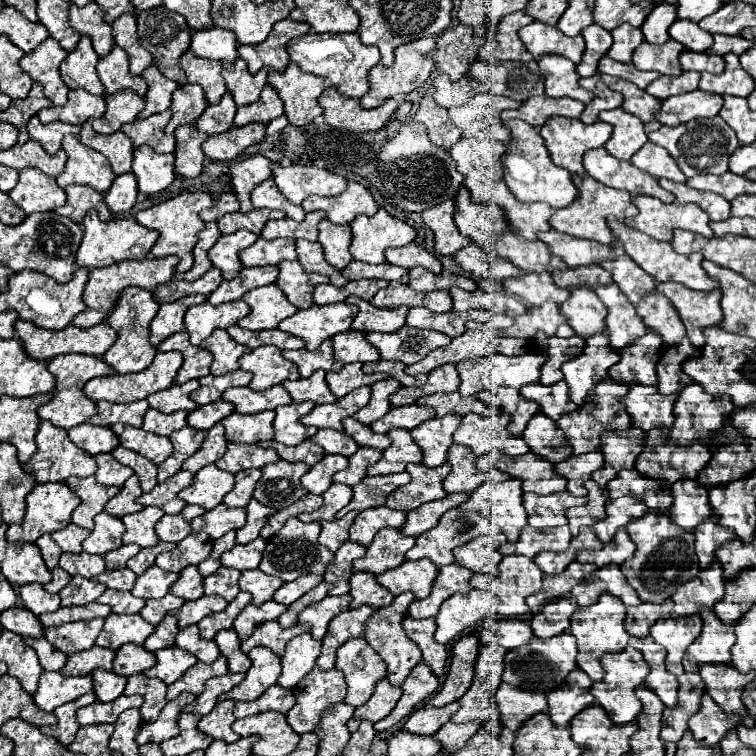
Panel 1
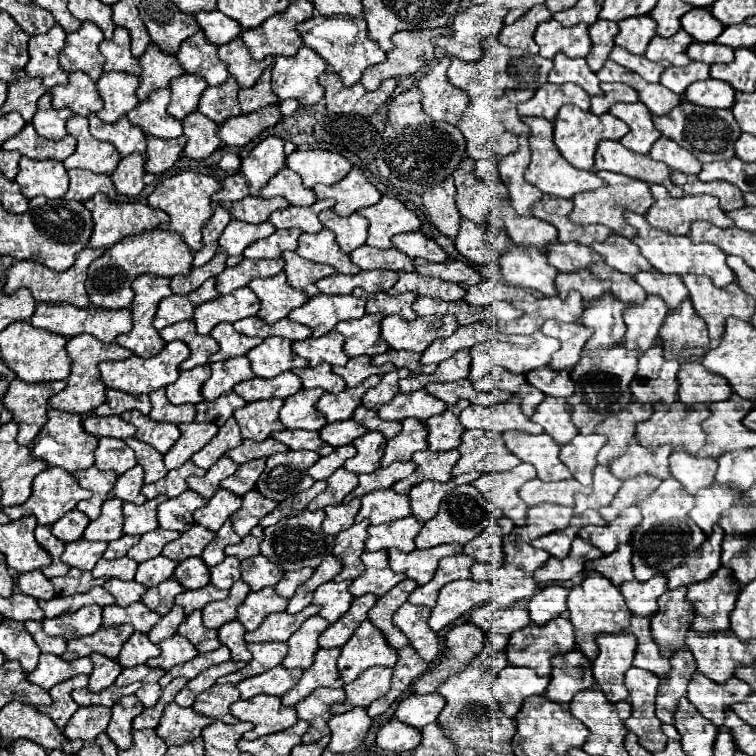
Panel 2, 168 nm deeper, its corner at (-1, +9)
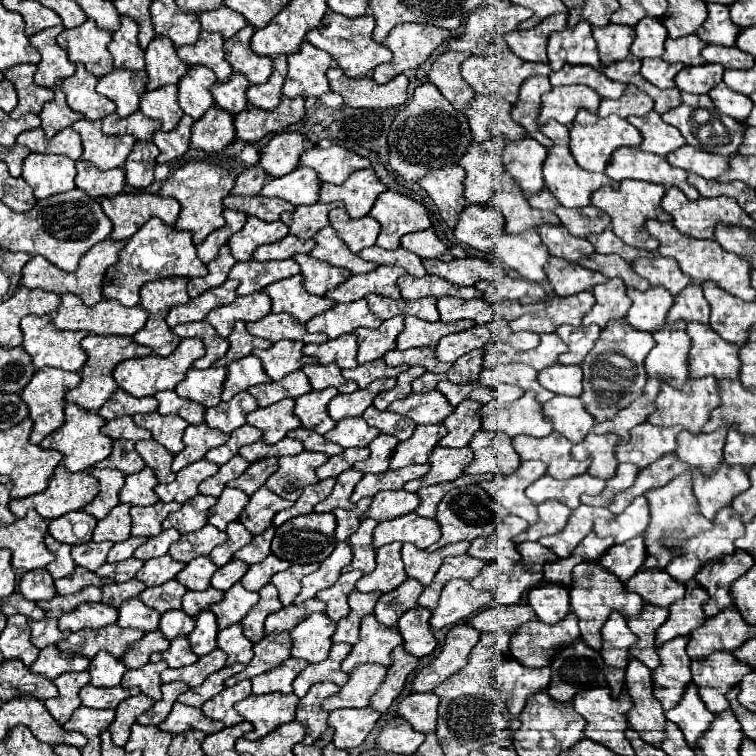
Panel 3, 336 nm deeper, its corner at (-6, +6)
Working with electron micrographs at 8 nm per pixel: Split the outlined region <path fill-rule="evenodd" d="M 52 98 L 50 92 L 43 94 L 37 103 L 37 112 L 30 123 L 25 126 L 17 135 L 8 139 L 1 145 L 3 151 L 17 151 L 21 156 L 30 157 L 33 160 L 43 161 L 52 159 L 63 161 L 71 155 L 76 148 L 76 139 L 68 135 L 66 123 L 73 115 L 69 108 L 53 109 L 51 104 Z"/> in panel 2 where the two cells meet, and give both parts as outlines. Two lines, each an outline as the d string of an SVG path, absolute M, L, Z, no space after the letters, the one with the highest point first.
M50 92L43 94L37 103L37 112L30 123L39 135L52 141L61 140L66 135L66 123L73 115L69 108L53 109Z
M26 123L17 135L1 145L3 151L17 151L21 156L30 157L37 161L44 159L63 161L75 151L75 148L76 139L71 135L66 135L57 141L45 139L37 133L32 123Z

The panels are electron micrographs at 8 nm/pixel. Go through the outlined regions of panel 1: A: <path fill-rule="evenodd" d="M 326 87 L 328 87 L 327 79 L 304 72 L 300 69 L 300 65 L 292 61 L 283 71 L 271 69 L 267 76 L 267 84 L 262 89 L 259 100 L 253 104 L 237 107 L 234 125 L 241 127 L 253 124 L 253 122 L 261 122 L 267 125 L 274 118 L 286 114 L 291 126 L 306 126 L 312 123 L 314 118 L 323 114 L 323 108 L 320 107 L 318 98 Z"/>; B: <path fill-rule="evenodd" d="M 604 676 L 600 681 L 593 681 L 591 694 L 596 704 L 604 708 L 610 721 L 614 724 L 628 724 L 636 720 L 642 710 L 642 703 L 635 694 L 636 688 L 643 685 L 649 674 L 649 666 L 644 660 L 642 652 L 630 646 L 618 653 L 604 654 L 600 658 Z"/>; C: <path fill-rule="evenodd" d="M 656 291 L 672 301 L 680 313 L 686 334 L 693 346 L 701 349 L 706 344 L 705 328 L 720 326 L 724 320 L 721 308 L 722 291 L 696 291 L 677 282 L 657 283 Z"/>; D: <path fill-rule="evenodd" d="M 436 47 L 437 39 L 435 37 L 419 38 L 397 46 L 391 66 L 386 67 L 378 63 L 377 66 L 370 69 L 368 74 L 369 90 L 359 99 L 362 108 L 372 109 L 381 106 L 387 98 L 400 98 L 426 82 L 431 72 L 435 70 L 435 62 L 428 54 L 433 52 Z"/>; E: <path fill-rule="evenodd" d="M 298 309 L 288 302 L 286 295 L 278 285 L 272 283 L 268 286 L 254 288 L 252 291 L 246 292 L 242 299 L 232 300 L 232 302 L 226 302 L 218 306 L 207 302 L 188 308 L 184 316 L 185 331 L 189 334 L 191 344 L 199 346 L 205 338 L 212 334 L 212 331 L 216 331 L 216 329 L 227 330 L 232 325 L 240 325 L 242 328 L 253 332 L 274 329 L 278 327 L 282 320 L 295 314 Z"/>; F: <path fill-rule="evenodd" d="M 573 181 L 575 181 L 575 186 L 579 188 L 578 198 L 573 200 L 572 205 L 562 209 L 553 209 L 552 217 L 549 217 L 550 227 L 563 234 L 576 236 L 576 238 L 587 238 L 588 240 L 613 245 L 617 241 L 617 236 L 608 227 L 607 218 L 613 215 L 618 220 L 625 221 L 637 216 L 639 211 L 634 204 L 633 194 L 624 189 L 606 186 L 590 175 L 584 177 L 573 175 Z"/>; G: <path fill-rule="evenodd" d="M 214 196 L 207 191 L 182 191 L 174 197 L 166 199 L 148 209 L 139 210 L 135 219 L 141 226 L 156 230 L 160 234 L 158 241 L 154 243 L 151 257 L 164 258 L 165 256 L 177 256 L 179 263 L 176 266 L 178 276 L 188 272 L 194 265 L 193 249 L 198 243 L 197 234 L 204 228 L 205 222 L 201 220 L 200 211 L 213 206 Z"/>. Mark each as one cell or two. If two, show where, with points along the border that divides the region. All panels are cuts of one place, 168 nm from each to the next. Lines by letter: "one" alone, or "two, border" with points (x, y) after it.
A: two, border (267, 83), (271, 85), (277, 94), (285, 113)
B: one
C: one
D: one
E: two, border (242, 299), (249, 305), (250, 311), (237, 324)
F: one
G: one

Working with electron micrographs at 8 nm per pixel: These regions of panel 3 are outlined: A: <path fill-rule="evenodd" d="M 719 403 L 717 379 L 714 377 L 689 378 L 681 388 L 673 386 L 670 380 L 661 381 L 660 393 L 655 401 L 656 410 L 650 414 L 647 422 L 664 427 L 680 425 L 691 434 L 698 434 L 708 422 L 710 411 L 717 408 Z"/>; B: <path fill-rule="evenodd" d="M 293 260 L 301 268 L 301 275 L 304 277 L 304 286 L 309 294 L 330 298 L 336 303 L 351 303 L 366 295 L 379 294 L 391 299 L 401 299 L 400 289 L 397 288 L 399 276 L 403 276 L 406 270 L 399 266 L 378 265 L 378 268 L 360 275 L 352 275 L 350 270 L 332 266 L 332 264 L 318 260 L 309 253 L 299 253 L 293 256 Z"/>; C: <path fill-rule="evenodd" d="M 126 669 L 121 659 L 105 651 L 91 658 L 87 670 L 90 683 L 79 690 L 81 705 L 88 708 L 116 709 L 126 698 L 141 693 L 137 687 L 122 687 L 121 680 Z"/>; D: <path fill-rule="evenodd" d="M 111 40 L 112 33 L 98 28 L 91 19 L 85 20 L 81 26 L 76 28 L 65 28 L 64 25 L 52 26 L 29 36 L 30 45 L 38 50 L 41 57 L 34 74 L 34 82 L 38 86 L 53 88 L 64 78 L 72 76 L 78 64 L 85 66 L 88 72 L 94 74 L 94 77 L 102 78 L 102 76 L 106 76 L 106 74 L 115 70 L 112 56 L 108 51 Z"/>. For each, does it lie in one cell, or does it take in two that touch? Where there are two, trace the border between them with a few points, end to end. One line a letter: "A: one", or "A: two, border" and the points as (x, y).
A: one
B: two, border (352, 275), (346, 281), (331, 289), (325, 296)
C: two, border (88, 683), (104, 687), (120, 685)
D: two, border (65, 29), (55, 38), (55, 41), (75, 65)

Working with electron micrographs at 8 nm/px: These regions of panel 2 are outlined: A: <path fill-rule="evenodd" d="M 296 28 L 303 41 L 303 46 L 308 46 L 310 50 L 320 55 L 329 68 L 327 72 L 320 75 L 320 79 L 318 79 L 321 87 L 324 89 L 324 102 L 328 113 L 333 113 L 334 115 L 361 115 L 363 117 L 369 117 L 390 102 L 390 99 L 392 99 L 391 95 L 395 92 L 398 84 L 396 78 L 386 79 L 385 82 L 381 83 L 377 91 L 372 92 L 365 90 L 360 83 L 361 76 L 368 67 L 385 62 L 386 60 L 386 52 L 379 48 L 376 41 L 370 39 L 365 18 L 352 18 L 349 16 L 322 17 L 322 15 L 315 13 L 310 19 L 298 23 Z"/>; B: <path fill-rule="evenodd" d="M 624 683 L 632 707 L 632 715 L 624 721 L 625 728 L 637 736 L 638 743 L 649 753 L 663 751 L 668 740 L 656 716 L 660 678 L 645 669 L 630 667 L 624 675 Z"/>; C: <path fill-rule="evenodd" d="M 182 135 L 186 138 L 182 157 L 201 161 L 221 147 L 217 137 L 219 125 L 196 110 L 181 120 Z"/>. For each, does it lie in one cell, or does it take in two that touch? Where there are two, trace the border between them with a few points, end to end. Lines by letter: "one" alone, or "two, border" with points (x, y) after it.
A: two, border (328, 69), (333, 71), (345, 86), (359, 82)
B: one
C: one

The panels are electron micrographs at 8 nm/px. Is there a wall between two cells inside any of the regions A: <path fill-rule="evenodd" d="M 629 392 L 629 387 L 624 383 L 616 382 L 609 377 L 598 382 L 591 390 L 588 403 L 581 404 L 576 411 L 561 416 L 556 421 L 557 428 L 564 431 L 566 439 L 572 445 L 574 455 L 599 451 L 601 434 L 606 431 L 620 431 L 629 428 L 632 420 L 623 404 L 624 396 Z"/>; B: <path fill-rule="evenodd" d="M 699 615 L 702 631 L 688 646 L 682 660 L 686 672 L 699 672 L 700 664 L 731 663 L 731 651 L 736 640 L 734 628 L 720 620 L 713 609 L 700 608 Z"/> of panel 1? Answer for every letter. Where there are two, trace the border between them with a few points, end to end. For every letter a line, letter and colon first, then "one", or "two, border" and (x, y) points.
A: one
B: one

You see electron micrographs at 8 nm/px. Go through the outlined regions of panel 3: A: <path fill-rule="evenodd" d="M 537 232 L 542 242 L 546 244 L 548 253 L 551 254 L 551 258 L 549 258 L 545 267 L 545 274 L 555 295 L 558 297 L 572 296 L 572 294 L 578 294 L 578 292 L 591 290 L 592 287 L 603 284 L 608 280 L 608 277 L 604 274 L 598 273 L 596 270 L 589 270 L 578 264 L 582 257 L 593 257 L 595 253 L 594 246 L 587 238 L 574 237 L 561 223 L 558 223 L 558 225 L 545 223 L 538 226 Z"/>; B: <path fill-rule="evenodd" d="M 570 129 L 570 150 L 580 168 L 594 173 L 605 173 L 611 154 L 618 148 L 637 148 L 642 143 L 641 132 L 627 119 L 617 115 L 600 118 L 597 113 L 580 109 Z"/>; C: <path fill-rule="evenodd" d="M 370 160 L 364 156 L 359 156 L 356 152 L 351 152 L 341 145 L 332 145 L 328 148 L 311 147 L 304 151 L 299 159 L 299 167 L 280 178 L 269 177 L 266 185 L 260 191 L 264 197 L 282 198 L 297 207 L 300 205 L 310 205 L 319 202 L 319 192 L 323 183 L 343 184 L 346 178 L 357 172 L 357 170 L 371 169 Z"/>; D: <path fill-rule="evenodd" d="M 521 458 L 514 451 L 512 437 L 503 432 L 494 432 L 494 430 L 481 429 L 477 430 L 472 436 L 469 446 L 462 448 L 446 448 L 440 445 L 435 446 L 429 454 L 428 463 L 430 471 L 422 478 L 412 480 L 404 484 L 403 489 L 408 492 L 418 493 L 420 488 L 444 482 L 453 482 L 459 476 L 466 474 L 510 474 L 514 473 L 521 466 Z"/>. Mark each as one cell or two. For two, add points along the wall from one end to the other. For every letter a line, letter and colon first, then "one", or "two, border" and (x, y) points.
A: two, border (551, 256), (562, 257), (565, 260), (577, 263)
B: one
C: two, border (299, 165), (306, 165), (312, 168), (323, 182)
D: two, border (469, 445), (472, 456), (469, 464), (464, 469), (465, 472)

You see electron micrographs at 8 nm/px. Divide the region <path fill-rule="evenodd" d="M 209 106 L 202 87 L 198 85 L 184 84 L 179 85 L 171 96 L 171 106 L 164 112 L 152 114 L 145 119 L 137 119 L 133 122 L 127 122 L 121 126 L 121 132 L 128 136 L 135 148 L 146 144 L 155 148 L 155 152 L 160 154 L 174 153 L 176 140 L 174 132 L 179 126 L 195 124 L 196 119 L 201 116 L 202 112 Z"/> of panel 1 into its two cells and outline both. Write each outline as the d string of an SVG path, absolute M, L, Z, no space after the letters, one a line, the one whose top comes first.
M179 85L171 96L171 120L165 131L174 135L179 126L195 124L196 119L209 106L202 87L198 85Z
M167 109L145 119L127 122L121 126L121 132L132 140L135 148L146 144L155 148L155 152L160 154L174 153L175 137L165 131L169 120L171 120L171 110Z

